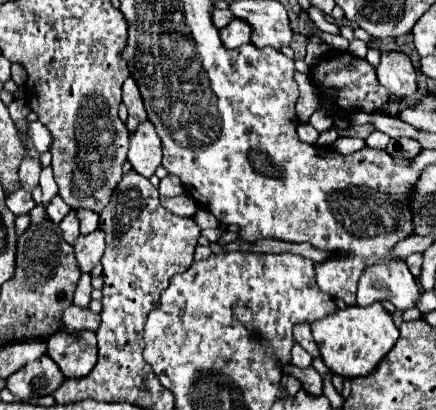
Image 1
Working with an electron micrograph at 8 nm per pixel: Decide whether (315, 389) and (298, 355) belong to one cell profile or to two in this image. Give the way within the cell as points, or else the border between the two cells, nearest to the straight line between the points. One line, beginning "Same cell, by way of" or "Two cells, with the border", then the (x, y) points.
Two cells, with the border (290, 363), (302, 369), (306, 369), (306, 367), (312, 366)

